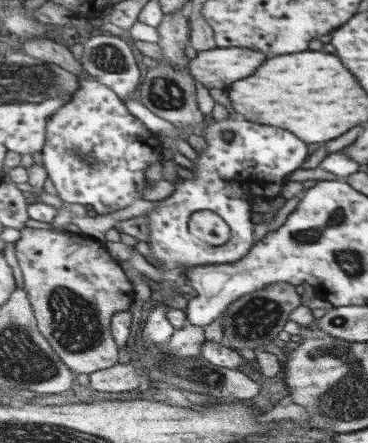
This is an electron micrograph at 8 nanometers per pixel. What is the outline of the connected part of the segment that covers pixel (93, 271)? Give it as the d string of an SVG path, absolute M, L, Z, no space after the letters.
M26 227L18 241L17 259L24 275L24 288L31 296L39 327L55 347L64 363L76 371L76 375L92 375L94 372L120 365L120 348L113 330L115 314L130 311L137 292L133 280L128 277L120 262L110 254L104 243L85 238L81 234L52 232Z

